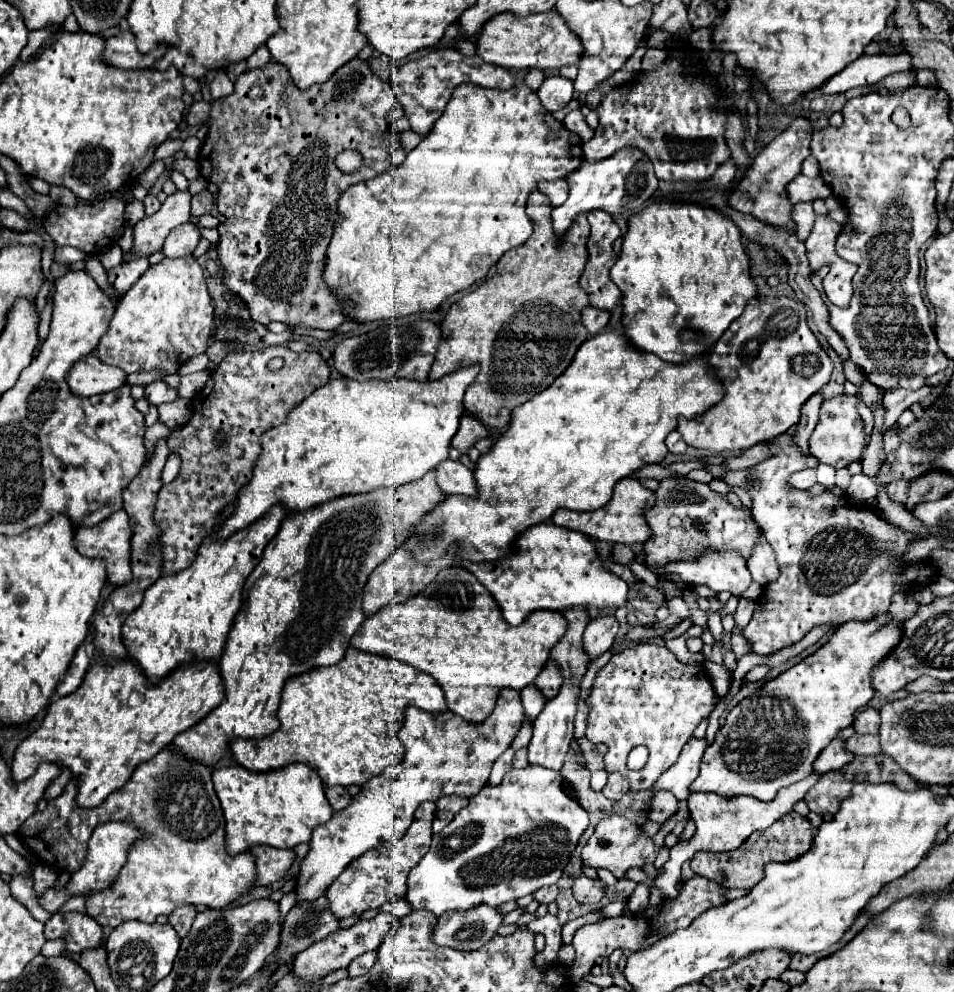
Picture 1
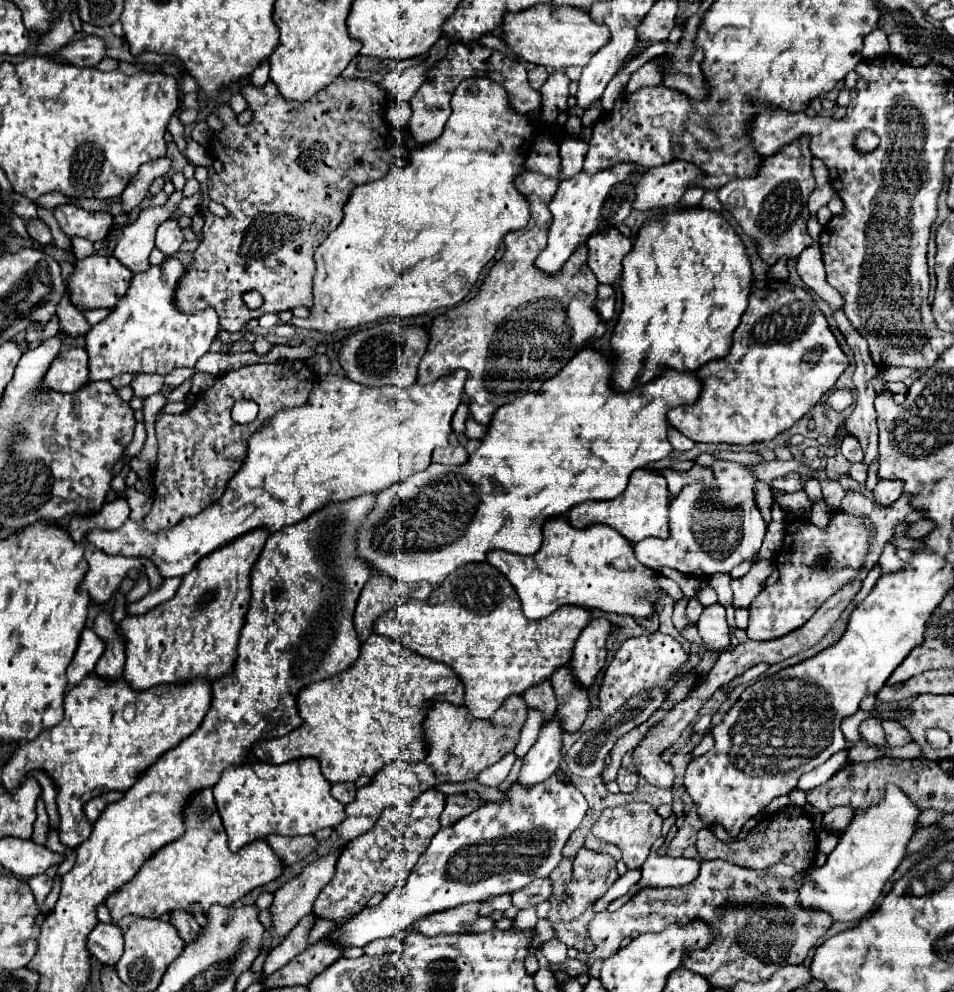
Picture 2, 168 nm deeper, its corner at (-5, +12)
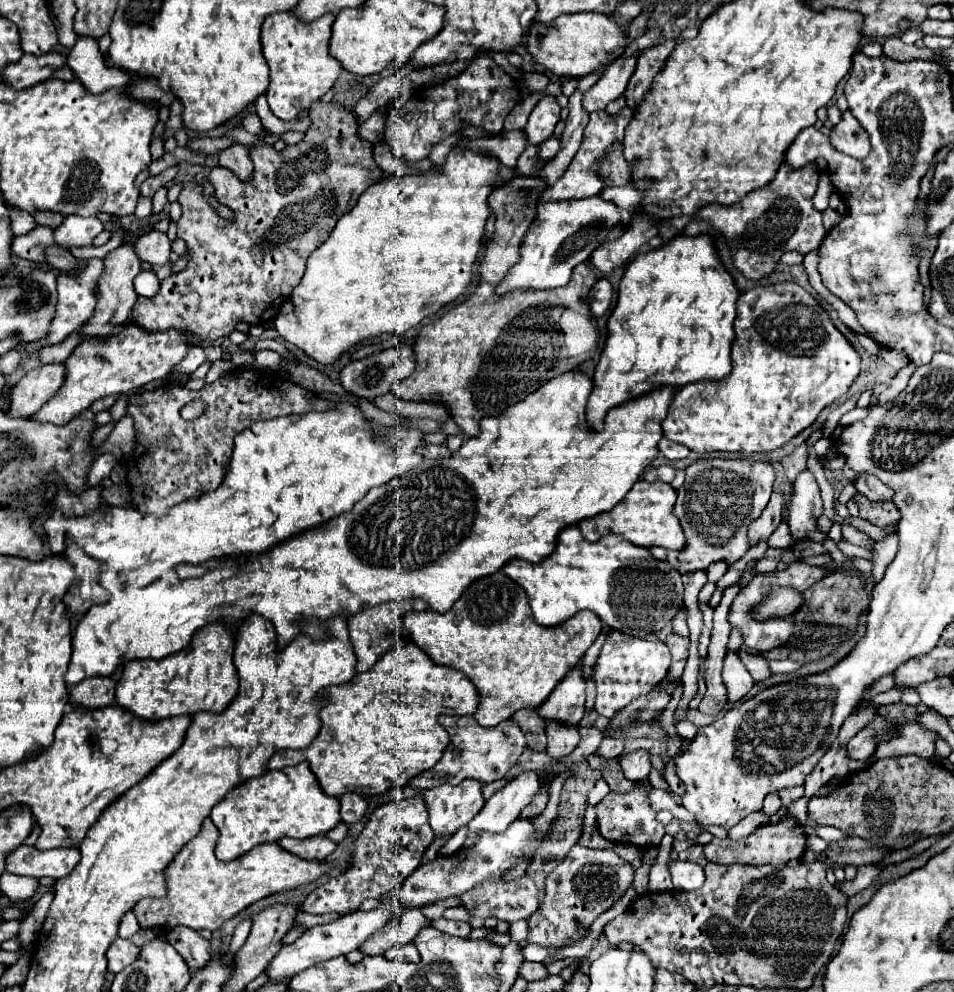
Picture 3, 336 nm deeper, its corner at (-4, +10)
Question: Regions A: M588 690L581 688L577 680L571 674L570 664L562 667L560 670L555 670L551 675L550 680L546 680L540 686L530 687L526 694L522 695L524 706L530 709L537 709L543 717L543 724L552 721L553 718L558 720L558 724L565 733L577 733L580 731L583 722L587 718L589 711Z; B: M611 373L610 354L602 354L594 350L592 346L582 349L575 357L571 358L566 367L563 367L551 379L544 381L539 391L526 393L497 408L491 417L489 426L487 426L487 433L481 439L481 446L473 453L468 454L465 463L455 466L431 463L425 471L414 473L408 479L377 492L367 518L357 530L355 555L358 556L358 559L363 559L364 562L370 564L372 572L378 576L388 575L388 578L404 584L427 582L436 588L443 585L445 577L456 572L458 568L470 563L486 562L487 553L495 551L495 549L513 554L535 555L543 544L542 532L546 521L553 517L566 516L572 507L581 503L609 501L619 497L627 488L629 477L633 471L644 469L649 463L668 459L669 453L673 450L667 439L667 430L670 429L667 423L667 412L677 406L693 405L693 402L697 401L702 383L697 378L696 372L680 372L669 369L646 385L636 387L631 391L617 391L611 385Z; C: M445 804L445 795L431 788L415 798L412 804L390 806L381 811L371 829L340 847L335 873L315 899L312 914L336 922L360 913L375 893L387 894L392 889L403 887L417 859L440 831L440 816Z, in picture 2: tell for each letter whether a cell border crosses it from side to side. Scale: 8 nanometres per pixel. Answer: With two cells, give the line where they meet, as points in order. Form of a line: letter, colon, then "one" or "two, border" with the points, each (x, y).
A: two, border (550, 680), (549, 682), (557, 703), (554, 712), (556, 717)
B: one
C: one

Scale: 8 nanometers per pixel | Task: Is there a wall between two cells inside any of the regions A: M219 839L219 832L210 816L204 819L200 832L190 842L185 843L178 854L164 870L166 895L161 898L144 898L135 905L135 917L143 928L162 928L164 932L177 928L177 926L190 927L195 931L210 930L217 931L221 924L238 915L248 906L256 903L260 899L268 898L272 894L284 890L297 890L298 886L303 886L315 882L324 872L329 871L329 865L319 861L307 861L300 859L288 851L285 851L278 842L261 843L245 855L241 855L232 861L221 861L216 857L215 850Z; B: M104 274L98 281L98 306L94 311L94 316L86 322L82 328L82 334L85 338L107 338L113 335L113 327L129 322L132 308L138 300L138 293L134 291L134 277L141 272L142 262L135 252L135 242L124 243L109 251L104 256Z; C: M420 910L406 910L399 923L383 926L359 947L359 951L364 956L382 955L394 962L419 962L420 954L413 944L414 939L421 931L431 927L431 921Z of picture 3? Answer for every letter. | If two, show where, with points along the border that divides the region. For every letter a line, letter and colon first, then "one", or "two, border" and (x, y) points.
A: one
B: one
C: two, border (412, 943), (404, 943), (388, 948), (383, 953), (384, 955)

